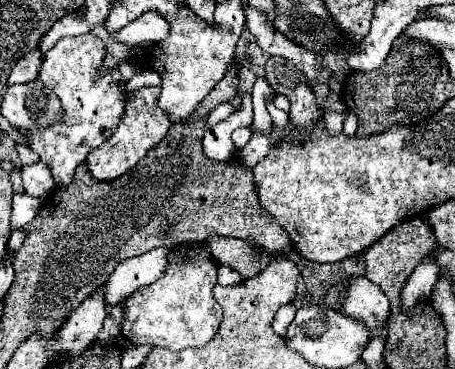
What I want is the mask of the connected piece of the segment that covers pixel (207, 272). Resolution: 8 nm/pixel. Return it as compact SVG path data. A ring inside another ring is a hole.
M181 243L173 247L167 273L153 285L125 299L123 335L137 345L161 345L173 351L205 345L217 333L223 319L223 309L213 297L217 267L207 245Z

